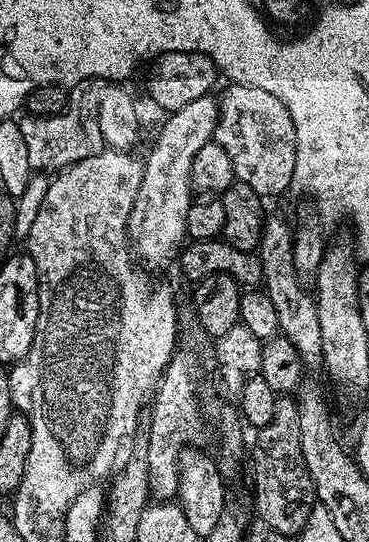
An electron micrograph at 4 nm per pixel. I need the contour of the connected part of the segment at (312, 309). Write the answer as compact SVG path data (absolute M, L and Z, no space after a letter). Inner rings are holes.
M270 215L265 222L265 230L261 234L259 257L264 274L263 290L271 298L277 311L280 331L289 339L291 346L299 350L301 363L306 366L322 363L323 334L319 334L319 310L314 293L305 289L306 281L295 266L293 253L294 229L285 220Z

